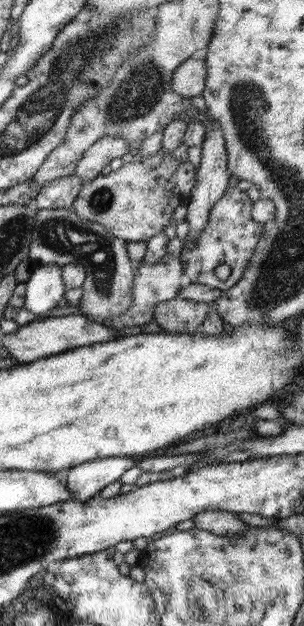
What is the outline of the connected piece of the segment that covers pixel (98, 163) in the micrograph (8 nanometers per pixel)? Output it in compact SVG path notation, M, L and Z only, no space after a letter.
M106 135L85 151L84 157L77 163L76 174L84 183L92 181L101 174L102 168L106 167L112 159L122 157L125 153L130 153L129 143L118 135Z

